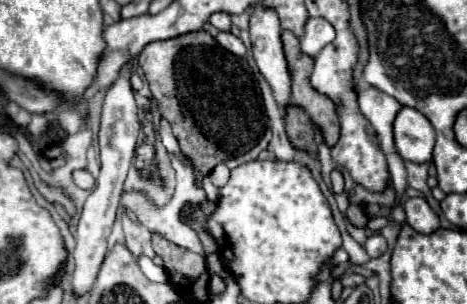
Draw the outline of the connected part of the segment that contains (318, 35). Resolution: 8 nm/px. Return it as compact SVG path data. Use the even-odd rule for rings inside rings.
M309 18L305 24L305 34L301 38L301 50L315 56L323 46L335 40L335 28L323 18Z

